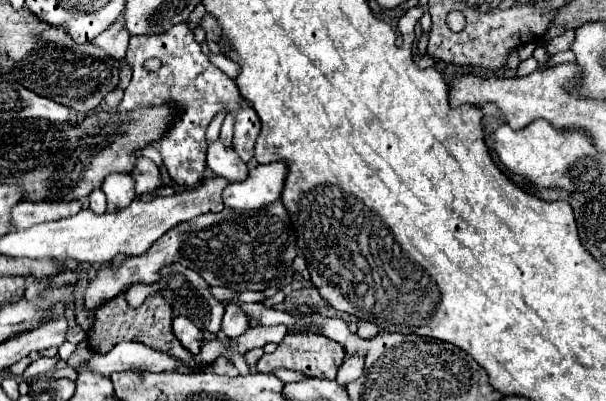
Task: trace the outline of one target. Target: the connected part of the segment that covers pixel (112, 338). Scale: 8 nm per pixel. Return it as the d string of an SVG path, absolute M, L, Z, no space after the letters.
M118 295L118 297L114 297L112 301L108 301L108 303L104 303L104 305L100 305L98 309L96 309L96 319L94 319L94 325L92 325L92 329L88 331L88 343L90 343L90 347L92 347L92 351L94 353L108 353L116 343L120 343L120 341L140 341L140 343L144 343L144 345L148 345L148 347L152 347L152 349L158 349L158 351L162 351L162 353L168 353L170 357L174 357L174 359L178 359L186 369L194 369L194 371L198 371L198 369L208 369L210 365L200 365L196 359L194 359L194 355L190 355L190 351L186 351L180 343L178 343L178 339L174 339L174 333L172 333L172 319L174 319L174 315L172 315L172 309L170 309L170 305L162 299L162 295L150 295L138 309L132 309L132 307L128 307L126 305L126 301L124 301L124 297L122 295Z

